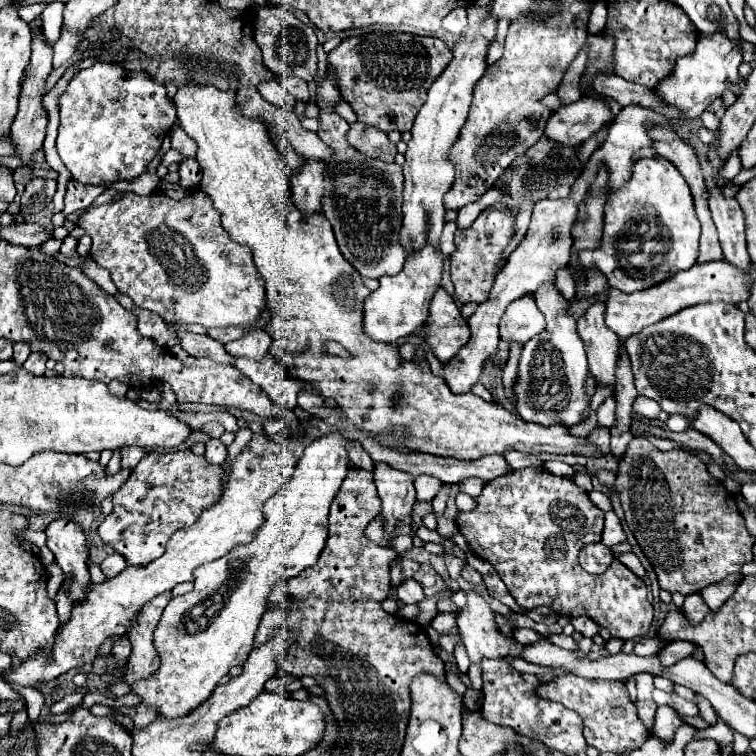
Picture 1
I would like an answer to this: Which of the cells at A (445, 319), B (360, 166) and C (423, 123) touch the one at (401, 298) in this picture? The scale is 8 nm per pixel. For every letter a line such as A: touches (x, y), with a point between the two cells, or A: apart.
A: touches (429, 306)
B: touches (395, 273)
C: touches (424, 244)

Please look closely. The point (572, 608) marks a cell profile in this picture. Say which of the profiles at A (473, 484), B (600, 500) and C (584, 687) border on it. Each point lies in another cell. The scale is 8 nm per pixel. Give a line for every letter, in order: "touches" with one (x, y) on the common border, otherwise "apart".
A: touches (482, 491)
B: touches (595, 504)
C: apart

